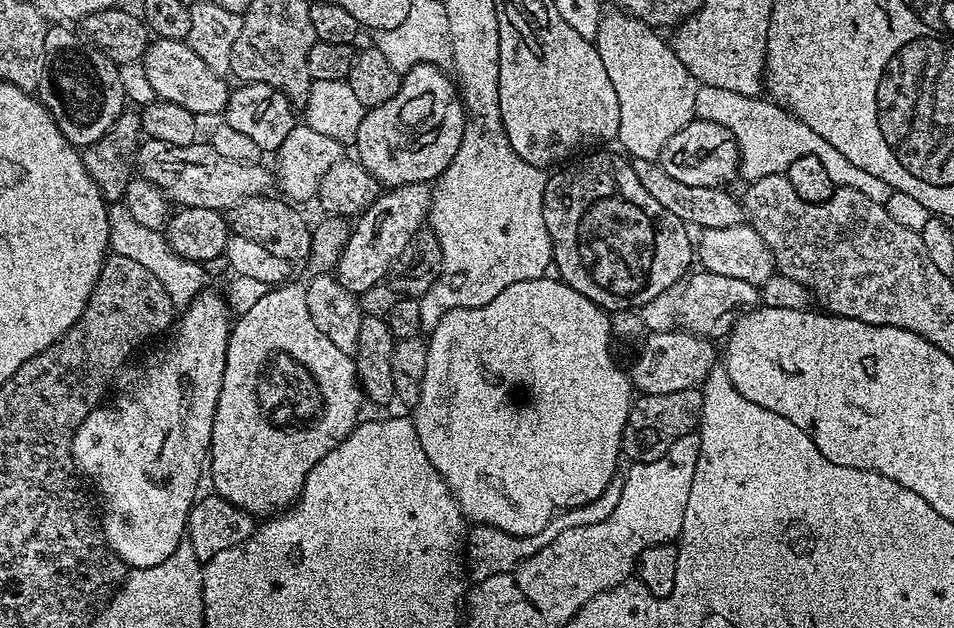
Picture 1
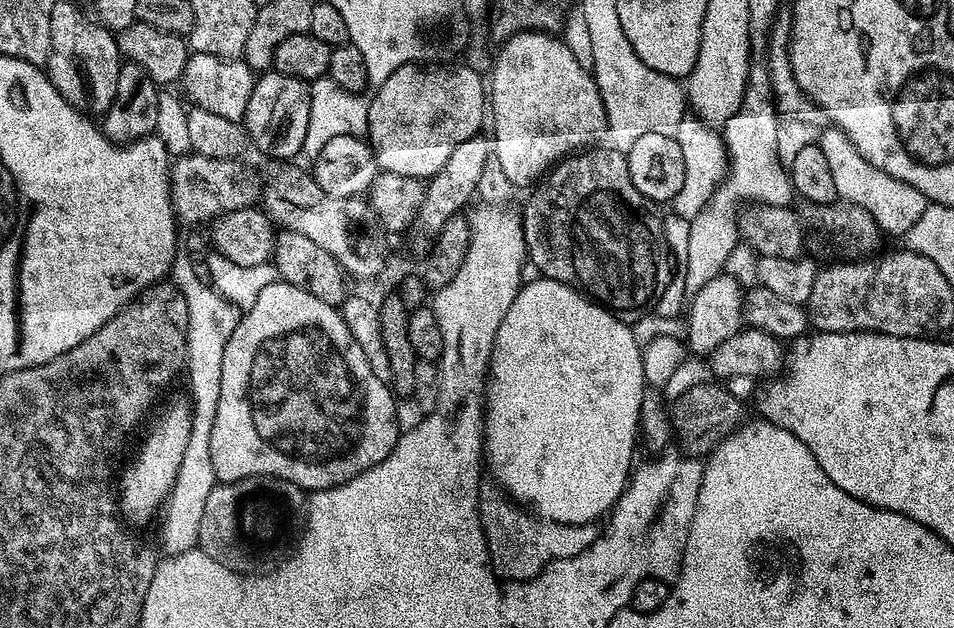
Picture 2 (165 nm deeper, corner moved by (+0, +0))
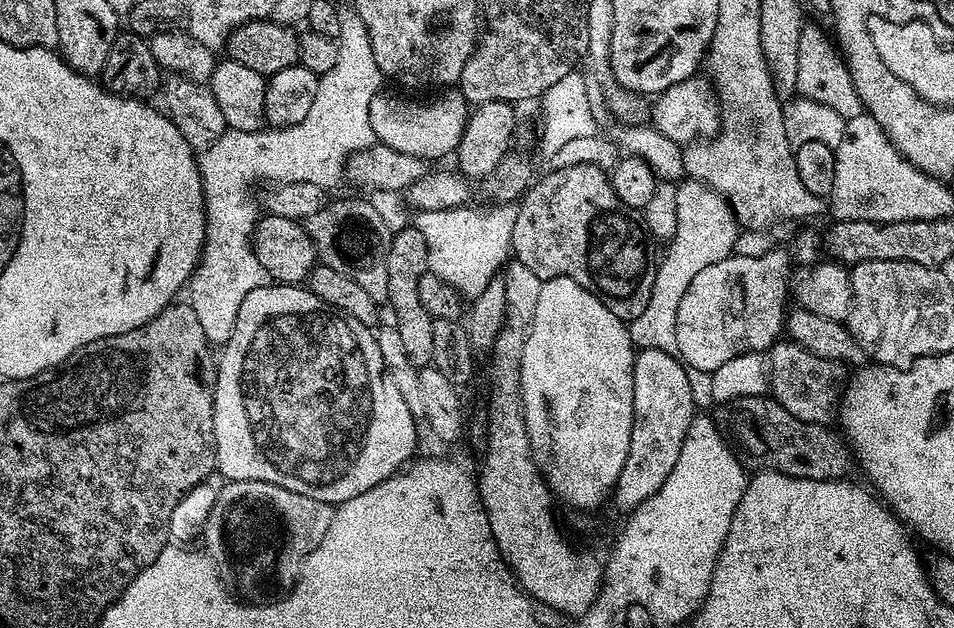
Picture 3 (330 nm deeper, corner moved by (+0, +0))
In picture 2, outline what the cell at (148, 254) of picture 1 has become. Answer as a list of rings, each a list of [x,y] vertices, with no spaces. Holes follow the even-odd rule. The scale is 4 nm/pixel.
[[[184,252],[177,253],[172,261],[170,278],[186,301],[187,310],[187,358],[186,377],[190,386],[190,407],[192,409],[189,444],[192,440],[210,440],[214,428],[214,417],[218,410],[218,394],[222,386],[222,357],[226,342],[237,328],[242,315],[241,309],[230,303],[216,289],[198,276],[191,260]]]

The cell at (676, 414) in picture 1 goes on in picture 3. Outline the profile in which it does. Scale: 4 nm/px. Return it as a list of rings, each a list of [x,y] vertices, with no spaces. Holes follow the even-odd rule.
[[[771,395],[741,398],[735,401],[732,409],[728,424],[732,427],[731,439],[735,447],[745,457],[748,455],[750,459],[765,464],[768,467],[765,469],[773,473],[801,480],[843,480],[854,468],[854,457],[847,443],[837,433],[836,437],[831,427],[807,424],[802,418],[794,418],[794,414]]]

